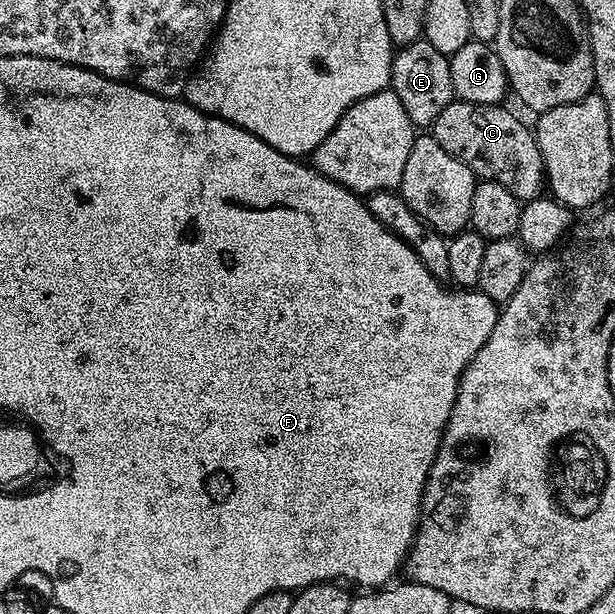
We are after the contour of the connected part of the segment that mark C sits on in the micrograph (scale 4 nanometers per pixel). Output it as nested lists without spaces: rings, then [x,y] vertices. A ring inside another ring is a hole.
[[[454,99],[431,125],[431,134],[443,149],[463,161],[480,180],[493,179],[522,201],[538,198],[546,190],[545,166],[536,134],[504,106],[481,106]]]

